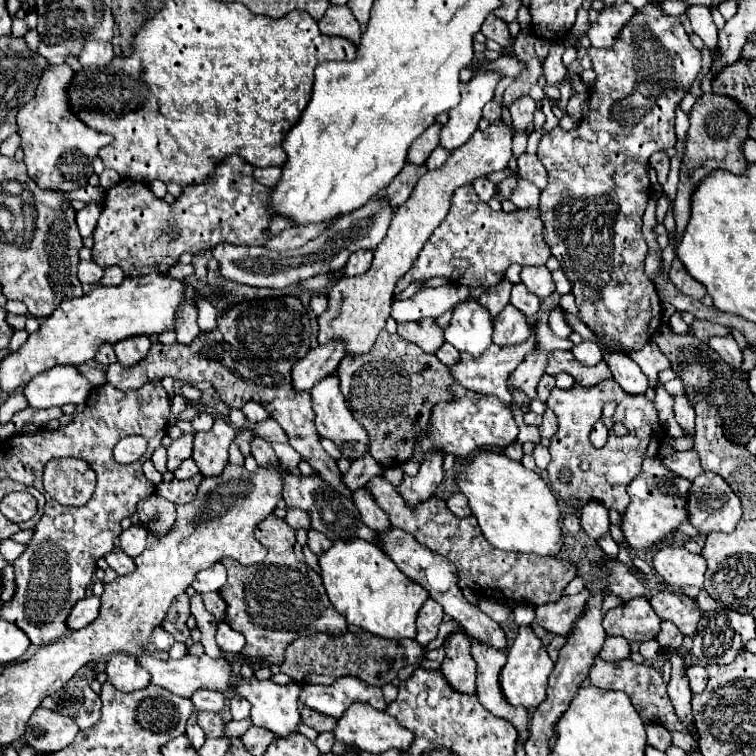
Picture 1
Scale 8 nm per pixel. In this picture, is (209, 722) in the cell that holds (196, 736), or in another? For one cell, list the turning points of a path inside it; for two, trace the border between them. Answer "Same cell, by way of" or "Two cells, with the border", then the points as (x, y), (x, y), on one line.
Two cells, with the border (196, 713), (197, 723), (199, 727), (201, 727), (201, 729), (203, 729), (203, 731), (205, 732), (206, 738)

